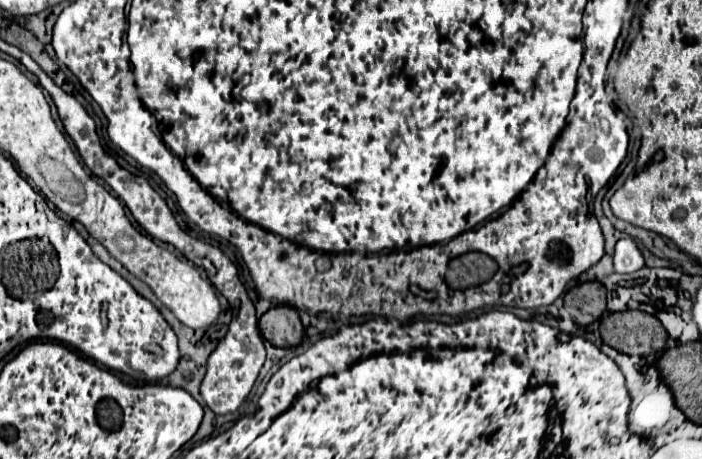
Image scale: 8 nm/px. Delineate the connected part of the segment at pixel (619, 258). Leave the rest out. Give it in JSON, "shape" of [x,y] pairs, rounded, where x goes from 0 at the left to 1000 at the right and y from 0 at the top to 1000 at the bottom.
{"shape":[[[899,516],[882,521],[876,534],[876,590],[879,595],[905,595],[907,586],[913,586],[919,577],[916,551],[907,538],[907,525]]]}

